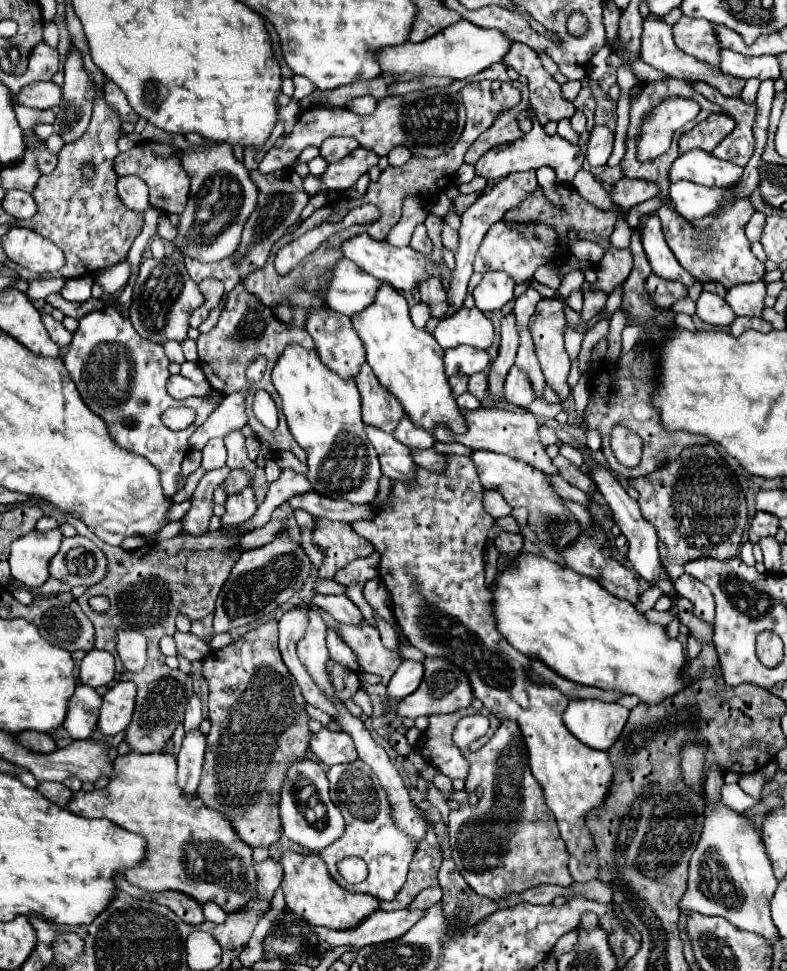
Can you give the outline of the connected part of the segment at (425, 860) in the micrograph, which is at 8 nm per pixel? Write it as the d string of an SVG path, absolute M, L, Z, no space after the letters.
M430 827L430 831L426 833L426 839L418 845L418 849L416 849L416 853L412 857L406 887L396 895L394 901L380 901L378 903L380 909L382 911L404 909L414 899L414 895L418 895L422 889L438 885L440 863L442 863L442 851L438 847L434 829Z

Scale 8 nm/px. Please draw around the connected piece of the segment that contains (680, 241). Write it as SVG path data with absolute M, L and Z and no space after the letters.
M748 199L736 201L734 205L726 207L720 215L710 215L706 219L700 219L700 225L688 223L686 219L678 217L672 209L660 207L658 217L662 221L664 237L680 265L690 271L696 279L704 281L720 281L724 287L732 287L736 283L750 283L760 281L766 273L764 263L758 261L750 251L750 241L744 235L744 227L748 219L754 213L754 207Z

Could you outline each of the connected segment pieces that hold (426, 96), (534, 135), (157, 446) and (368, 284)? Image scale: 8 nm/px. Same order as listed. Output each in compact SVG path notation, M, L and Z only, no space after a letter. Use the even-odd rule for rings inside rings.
M464 79L464 81L454 81L454 83L446 85L446 87L432 87L432 89L428 89L428 91L408 93L408 95L404 95L404 97L386 97L386 99L378 101L376 111L374 111L372 115L356 115L356 113L352 113L352 111L348 111L348 109L344 109L344 107L338 107L338 109L312 107L310 111L302 111L302 117L300 117L298 123L294 125L294 131L292 131L290 135L284 135L284 137L282 137L282 147L272 147L272 149L264 155L262 163L258 165L258 171L260 171L260 173L270 173L270 171L290 169L292 163L294 163L294 159L302 153L304 147L308 147L308 145L320 147L322 141L328 139L328 137L354 137L362 147L372 149L372 151L378 153L378 155L388 155L388 151L390 151L392 147L396 147L396 145L406 145L406 147L410 147L412 155L434 159L434 157L446 153L446 149L450 149L450 147L458 141L458 137L460 137L460 133L462 133L462 129L464 129L464 105L462 105L462 101L460 101L460 89L462 89L466 83L468 83L468 79Z
M534 121L534 127L532 127L530 133L516 139L514 143L504 143L504 145L498 145L498 147L486 151L474 167L476 167L476 175L486 177L488 181L492 181L492 179L502 179L510 173L538 169L542 165L548 165L556 171L558 183L572 183L576 171L582 167L582 161L584 161L584 155L582 155L578 143L574 145L574 143L570 143L568 139L564 139L560 135L554 135L554 137L546 135L544 129Z
M150 207L144 215L144 227L142 233L132 243L126 261L130 263L130 279L128 285L122 289L122 293L116 297L116 303L102 309L92 311L80 319L78 331L72 337L70 347L64 353L64 365L76 383L80 397L84 403L108 425L110 439L118 443L122 449L128 449L132 453L138 453L146 457L152 465L158 467L162 489L166 497L172 497L178 491L176 477L180 473L180 463L188 453L188 437L194 433L198 425L206 421L206 417L214 411L216 405L204 403L198 397L190 397L184 401L176 401L166 393L166 379L168 379L168 357L164 355L162 345L150 343L148 339L142 339L128 317L122 315L122 309L130 307L132 299L132 287L138 277L138 267L142 261L142 253L148 245L148 241L156 235L156 221L160 211ZM168 407L194 407L196 409L196 421L190 425L190 429L184 431L172 431L168 429L160 415Z
M340 259L332 269L326 289L322 291L322 299L330 309L350 317L374 301L378 285L378 279L366 275L366 271L350 263L350 259Z

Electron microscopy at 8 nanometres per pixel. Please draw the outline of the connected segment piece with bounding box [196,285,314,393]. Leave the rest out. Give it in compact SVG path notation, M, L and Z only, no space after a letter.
M238 285L234 291L228 293L228 299L220 313L218 323L208 333L202 333L196 339L196 343L198 343L198 365L202 367L212 389L216 389L216 391L220 389L222 393L236 393L236 391L246 389L246 385L248 385L246 369L260 355L266 357L268 367L266 367L262 379L258 381L258 387L272 387L270 371L286 345L300 343L306 349L314 349L312 337L308 335L308 331L304 327L282 323L272 313L270 307L266 307L254 295L246 293L242 285Z

